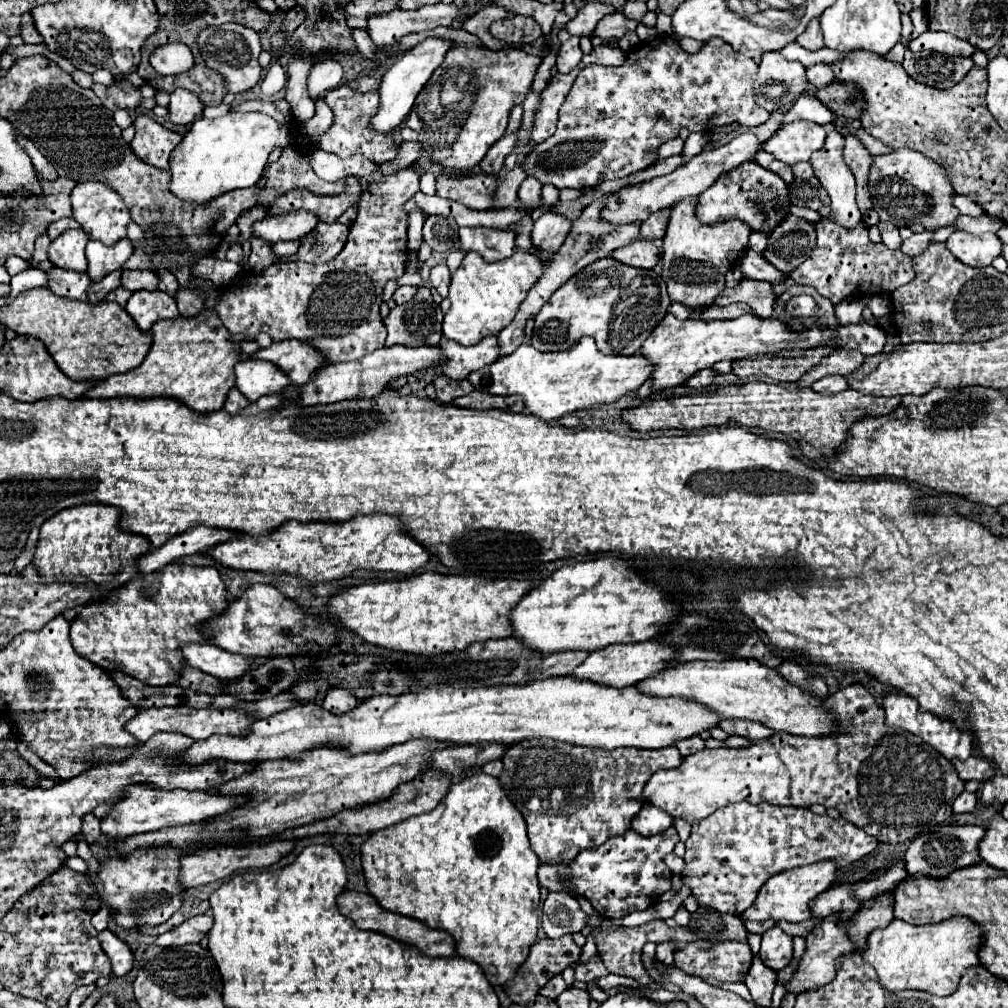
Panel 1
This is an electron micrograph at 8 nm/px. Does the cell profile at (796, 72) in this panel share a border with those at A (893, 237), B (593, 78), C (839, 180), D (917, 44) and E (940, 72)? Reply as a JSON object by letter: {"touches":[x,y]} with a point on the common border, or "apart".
{"A":"apart","B":{"touches":[753,91]},"C":"apart","D":"apart","E":"apart"}

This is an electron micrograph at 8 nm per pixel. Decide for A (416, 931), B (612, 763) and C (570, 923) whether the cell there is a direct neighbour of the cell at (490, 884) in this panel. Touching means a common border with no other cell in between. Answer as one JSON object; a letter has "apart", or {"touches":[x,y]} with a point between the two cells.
{"A":{"touches":[416,920]},"B":{"touches":[522,816]},"C":{"touches":[539,920]}}

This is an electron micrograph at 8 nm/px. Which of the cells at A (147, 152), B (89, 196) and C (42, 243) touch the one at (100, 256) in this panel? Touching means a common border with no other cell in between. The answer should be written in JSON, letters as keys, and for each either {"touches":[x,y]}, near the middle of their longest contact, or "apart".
{"A":"apart","B":{"touches":[107,244]},"C":"apart"}

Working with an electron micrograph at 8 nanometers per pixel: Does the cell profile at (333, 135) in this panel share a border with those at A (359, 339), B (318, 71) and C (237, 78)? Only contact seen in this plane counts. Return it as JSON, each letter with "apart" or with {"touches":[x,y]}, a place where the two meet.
{"A":{"touches":[347,156]},"B":{"touches":[331,88]},"C":"apart"}

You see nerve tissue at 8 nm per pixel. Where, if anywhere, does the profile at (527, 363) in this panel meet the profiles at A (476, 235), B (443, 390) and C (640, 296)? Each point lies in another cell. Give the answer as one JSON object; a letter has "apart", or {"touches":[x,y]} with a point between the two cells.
{"A":"apart","B":{"touches":[470,383]},"C":{"touches":[577,342]}}

